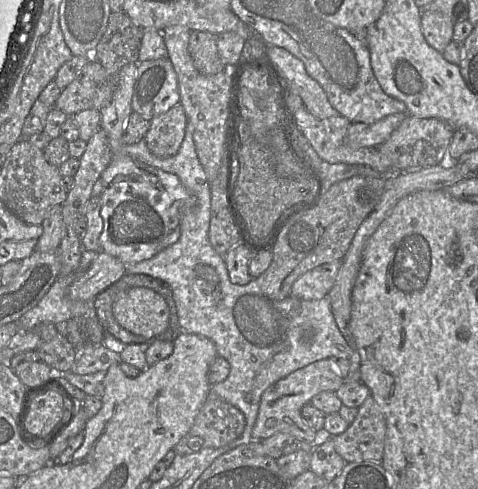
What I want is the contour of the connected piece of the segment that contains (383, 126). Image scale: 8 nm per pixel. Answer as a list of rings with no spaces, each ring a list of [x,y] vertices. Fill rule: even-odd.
[[[396,113],[374,123],[351,123],[347,131],[346,144],[354,149],[379,147],[407,115],[407,113]]]

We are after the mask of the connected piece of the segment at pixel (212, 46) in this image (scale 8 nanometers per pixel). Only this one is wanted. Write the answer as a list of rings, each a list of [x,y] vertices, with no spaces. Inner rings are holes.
[[[191,31],[189,53],[195,67],[205,75],[214,75],[223,71],[223,64],[217,46],[218,35],[206,31]]]

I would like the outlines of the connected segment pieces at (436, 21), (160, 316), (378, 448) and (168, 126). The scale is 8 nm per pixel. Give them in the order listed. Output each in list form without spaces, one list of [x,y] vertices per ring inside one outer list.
[[[422,9],[421,28],[427,43],[443,53],[446,46],[453,40],[455,23],[453,20],[438,11]]]
[[[134,287],[121,293],[113,304],[118,323],[147,339],[162,334],[169,326],[169,307],[155,290]]]
[[[370,394],[358,408],[355,420],[349,424],[346,431],[332,436],[336,452],[348,462],[381,461],[384,454],[384,441],[386,435],[386,421],[378,404]]]
[[[181,103],[151,119],[144,140],[152,154],[169,158],[177,154],[184,140],[187,115]]]

